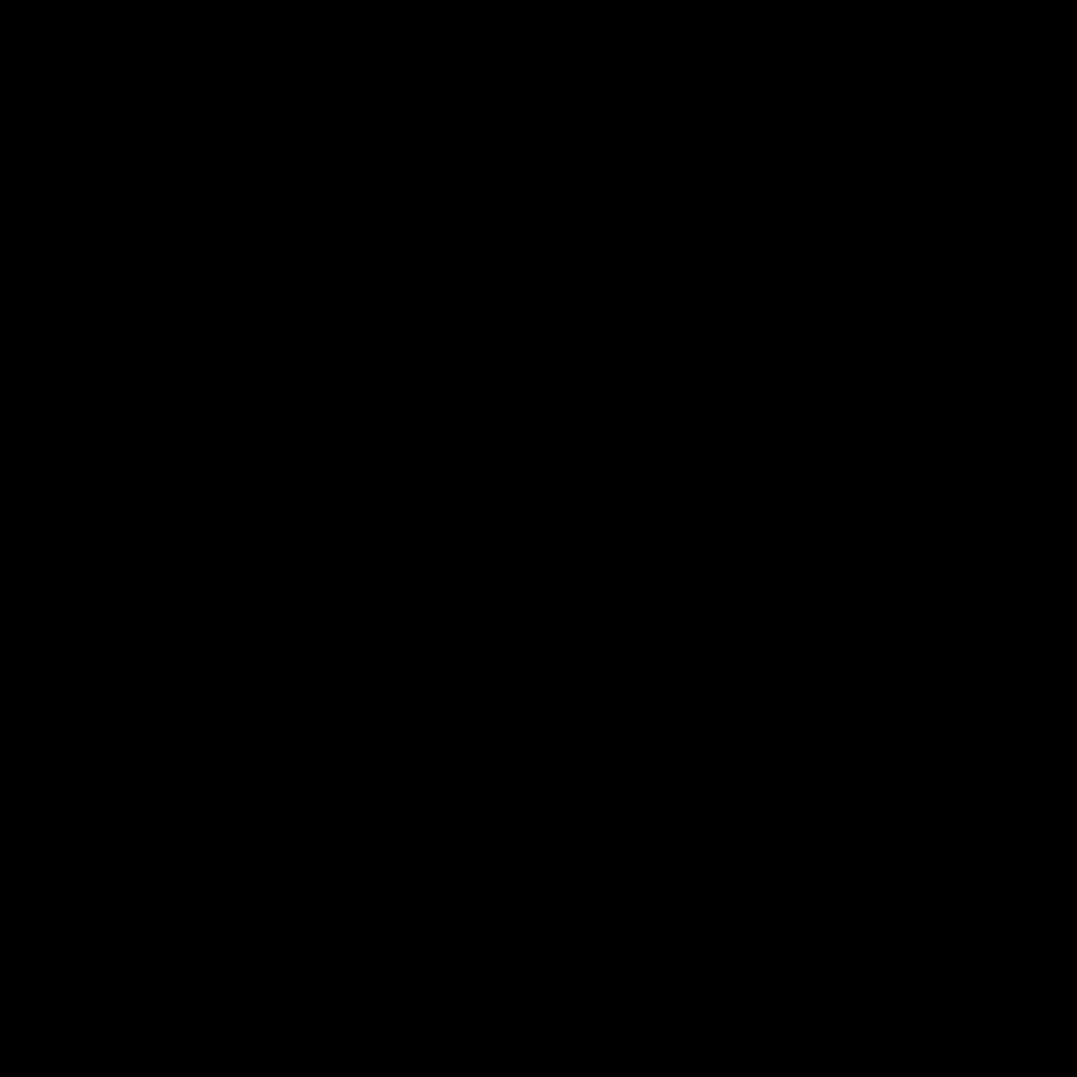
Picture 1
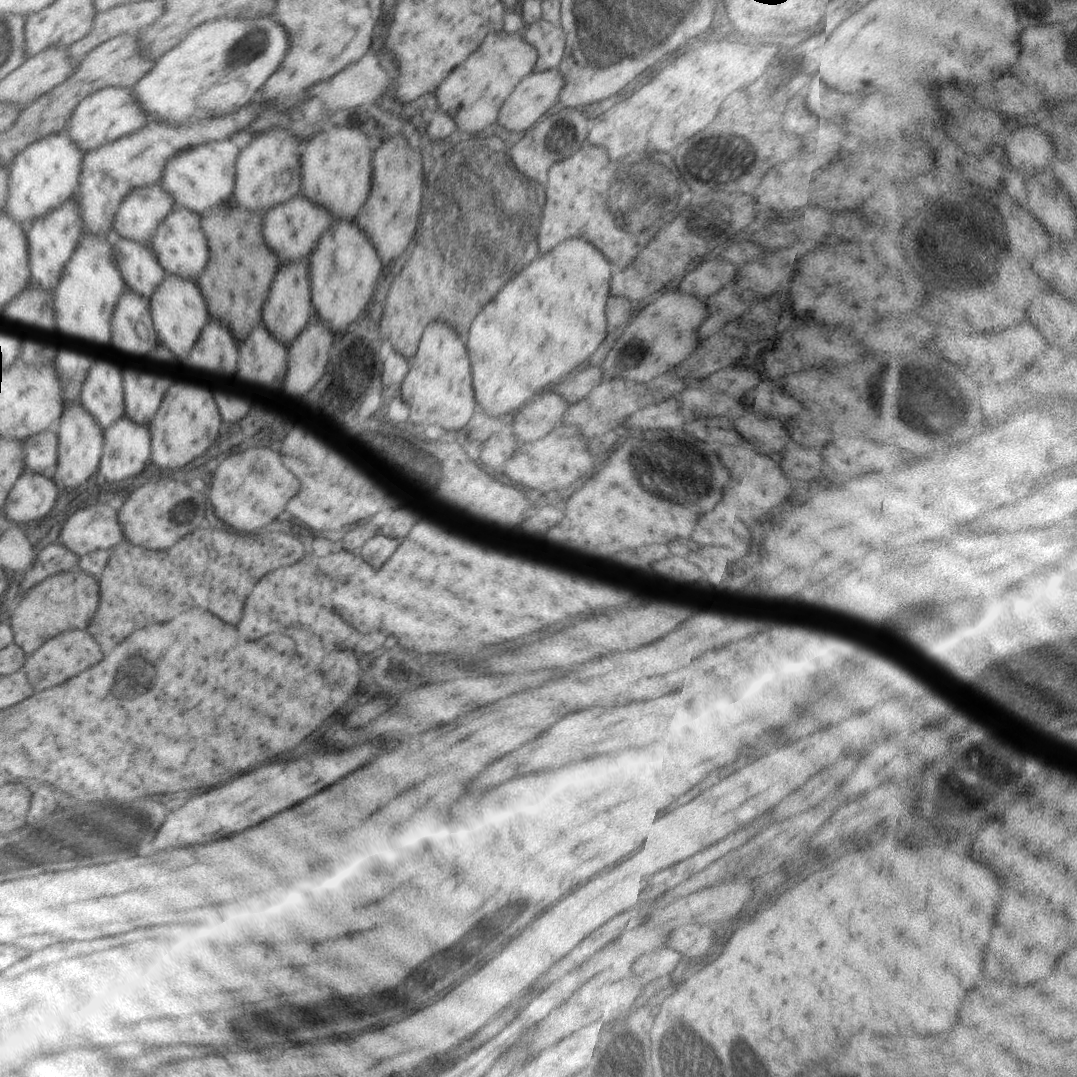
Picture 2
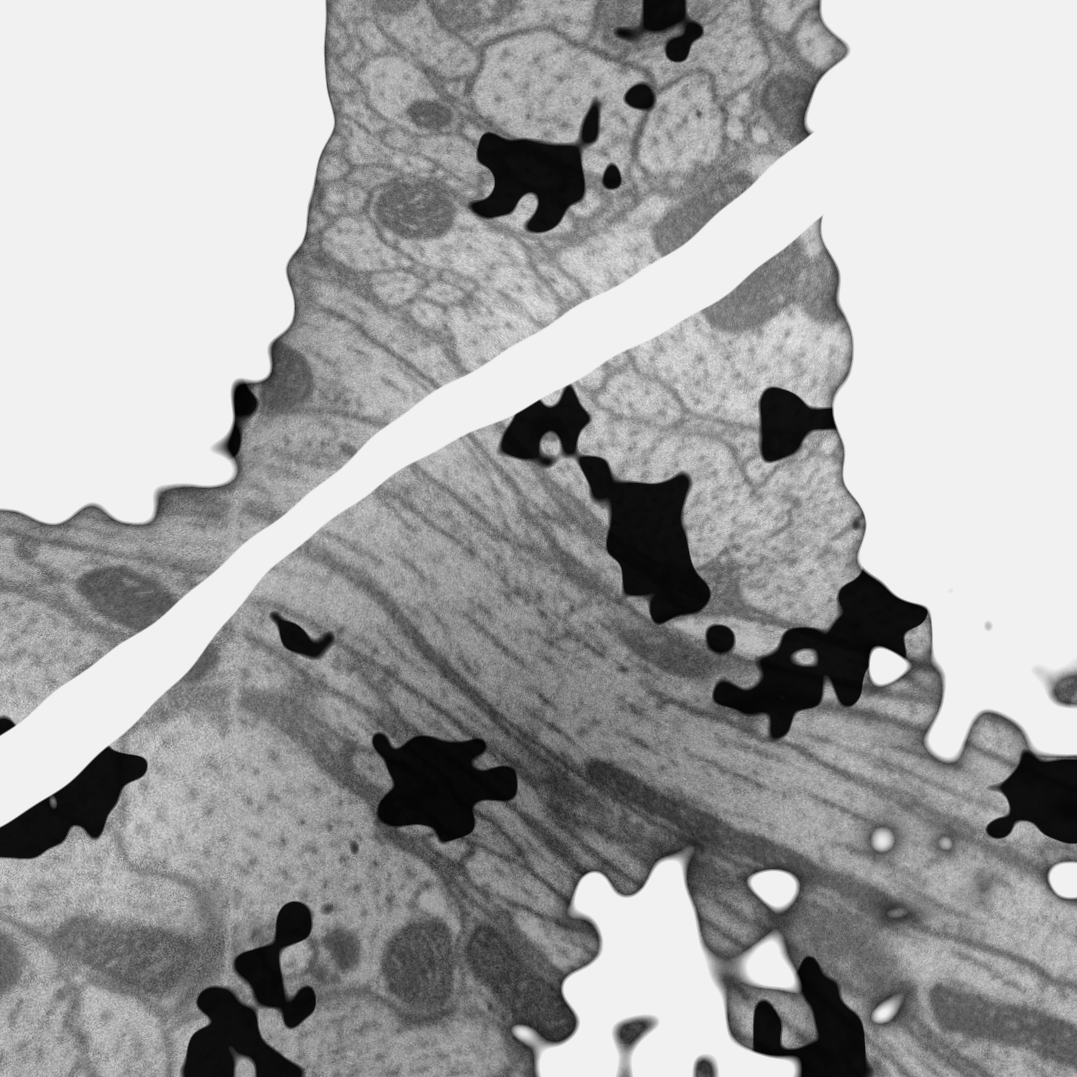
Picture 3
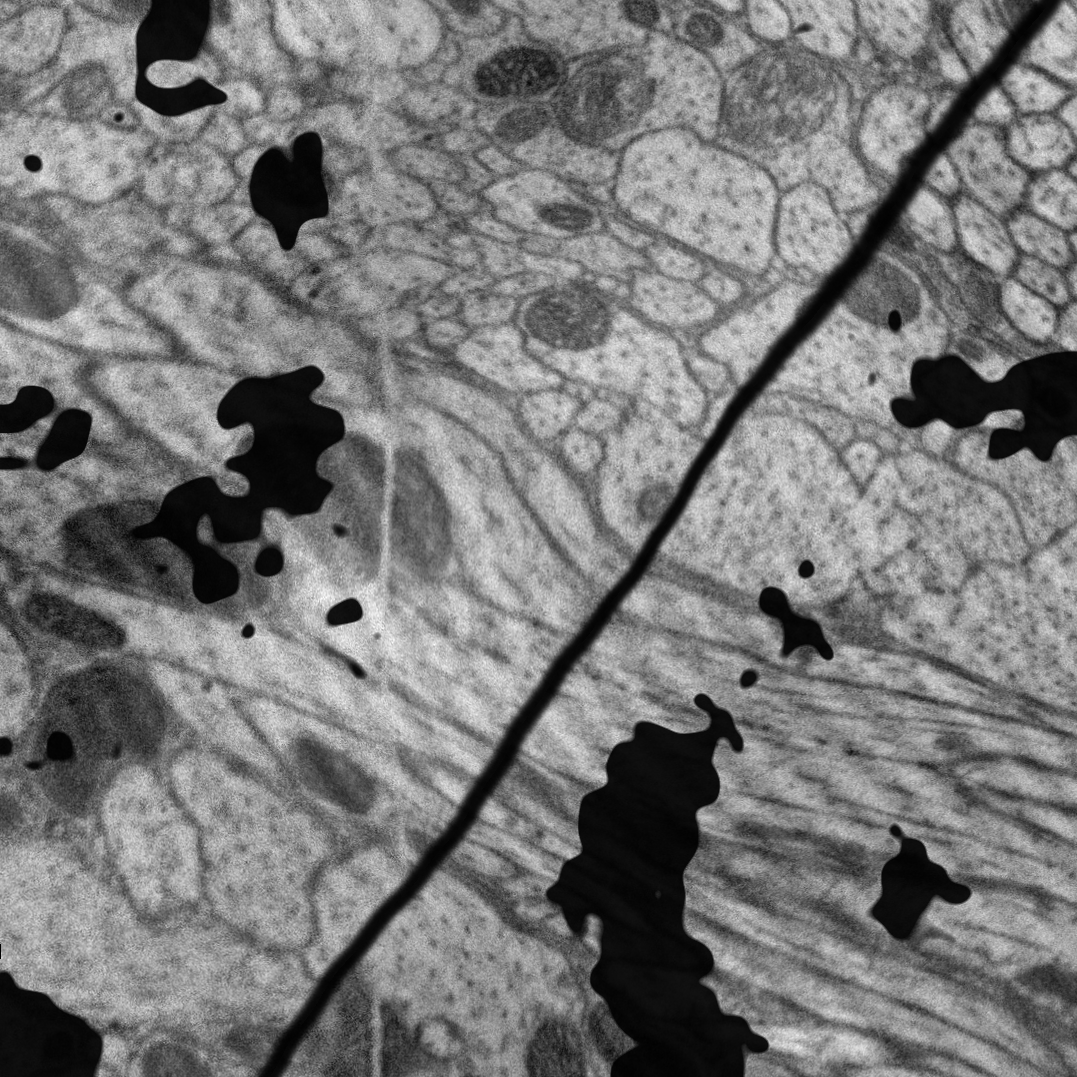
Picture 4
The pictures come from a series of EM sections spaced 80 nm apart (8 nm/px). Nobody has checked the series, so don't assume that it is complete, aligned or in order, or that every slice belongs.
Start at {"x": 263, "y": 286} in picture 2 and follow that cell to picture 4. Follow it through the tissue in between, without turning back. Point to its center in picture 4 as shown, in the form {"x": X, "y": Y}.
{"x": 993, "y": 179}

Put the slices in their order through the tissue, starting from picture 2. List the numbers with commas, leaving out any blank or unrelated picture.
2, 3, 4

